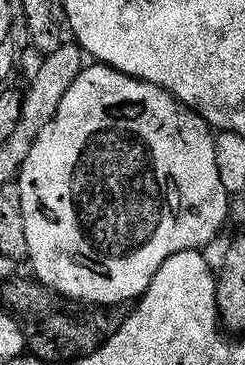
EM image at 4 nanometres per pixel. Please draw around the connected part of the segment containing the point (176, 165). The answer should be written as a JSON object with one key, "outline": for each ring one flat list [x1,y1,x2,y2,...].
{"outline":[[90,65,78,76,78,80,68,89,64,101,60,101,60,109,56,117,38,135,32,145,28,157,22,165,16,180,18,208,24,223,26,253,28,263,34,266,34,275,46,287,51,287,58,295,66,299,79,299,82,303,95,303,98,307,114,307,117,303,126,303,141,299,148,285,156,277,156,273,168,261,168,257,176,257,176,253,185,251,201,252,218,235,218,230,226,223,226,190,220,185,218,166,214,164,216,147,209,143,184,116,179,104,165,91,143,83,109,67]]}

